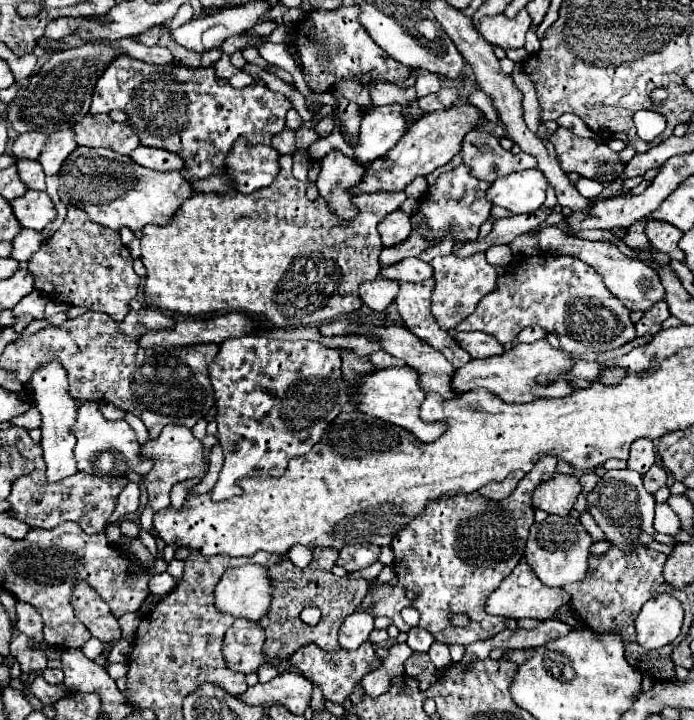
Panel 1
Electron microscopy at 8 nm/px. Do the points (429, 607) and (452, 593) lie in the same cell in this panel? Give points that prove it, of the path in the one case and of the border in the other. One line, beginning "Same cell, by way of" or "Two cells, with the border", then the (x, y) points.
Same cell, by way of (440, 600)

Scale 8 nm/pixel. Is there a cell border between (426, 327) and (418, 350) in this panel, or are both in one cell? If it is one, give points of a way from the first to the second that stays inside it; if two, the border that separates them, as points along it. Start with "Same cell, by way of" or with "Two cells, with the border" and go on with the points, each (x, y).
Two cells, with the border (402, 324), (416, 337), (419, 337), (419, 340), (432, 345), (434, 349), (438, 349), (440, 353), (443, 353), (445, 357)

